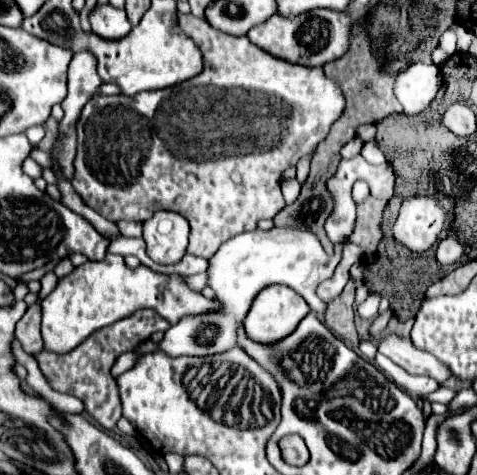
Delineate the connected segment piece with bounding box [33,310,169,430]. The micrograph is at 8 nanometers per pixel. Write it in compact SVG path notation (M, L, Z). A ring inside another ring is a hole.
M139 310L129 318L123 318L115 324L111 324L105 330L99 330L93 334L93 338L87 338L83 344L79 344L75 350L67 354L53 354L49 350L41 350L39 354L33 354L39 362L41 372L57 392L71 394L85 404L85 412L91 414L103 428L111 430L115 428L117 420L121 418L121 400L117 390L117 380L111 376L111 366L117 360L119 354L129 352L151 338L157 330L167 330L169 322L155 314L155 310Z

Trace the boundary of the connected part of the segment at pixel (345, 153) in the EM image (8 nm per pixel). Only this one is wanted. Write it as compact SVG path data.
M355 137L353 140L345 144L345 146L343 146L340 154L344 159L350 159L361 152L363 145L363 141Z

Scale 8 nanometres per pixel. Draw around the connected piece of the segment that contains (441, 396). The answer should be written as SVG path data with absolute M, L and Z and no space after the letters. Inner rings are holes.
M439 386L435 392L431 392L427 398L431 400L431 402L441 402L441 404L449 404L453 398L455 398L455 390L449 390L449 388L445 388L445 386Z

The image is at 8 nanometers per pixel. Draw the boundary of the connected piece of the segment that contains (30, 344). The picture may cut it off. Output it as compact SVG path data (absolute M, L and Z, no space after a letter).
M33 304L27 308L23 318L17 322L15 338L21 342L23 350L27 354L39 352L43 348L43 336L41 336L41 306Z

